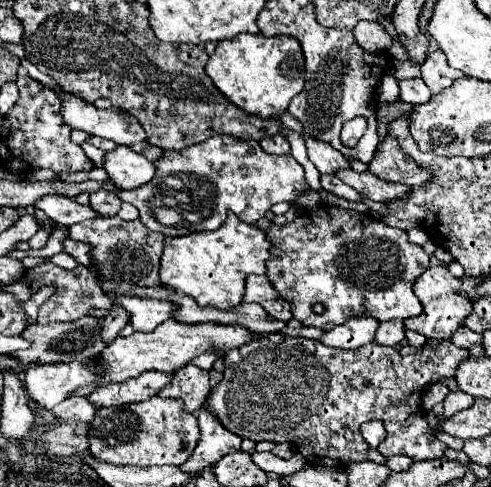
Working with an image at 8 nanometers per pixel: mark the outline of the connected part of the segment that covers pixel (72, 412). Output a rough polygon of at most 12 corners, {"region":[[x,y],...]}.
{"region":[[67,398],[55,406],[57,424],[89,422],[95,416],[87,398]]}

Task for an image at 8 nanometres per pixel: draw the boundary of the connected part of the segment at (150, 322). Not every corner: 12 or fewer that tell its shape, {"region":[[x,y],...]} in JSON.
{"region":[[115,294],[135,332],[153,332],[175,304]]}

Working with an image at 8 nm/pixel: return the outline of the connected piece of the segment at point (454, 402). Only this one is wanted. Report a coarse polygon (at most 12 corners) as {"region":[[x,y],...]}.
{"region":[[460,390],[450,392],[443,402],[445,421],[468,408],[475,398]]}

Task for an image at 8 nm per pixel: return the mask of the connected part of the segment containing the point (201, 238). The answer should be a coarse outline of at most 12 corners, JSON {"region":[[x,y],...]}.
{"region":[[231,212],[219,230],[167,238],[159,278],[231,310],[265,274],[265,232]]}

